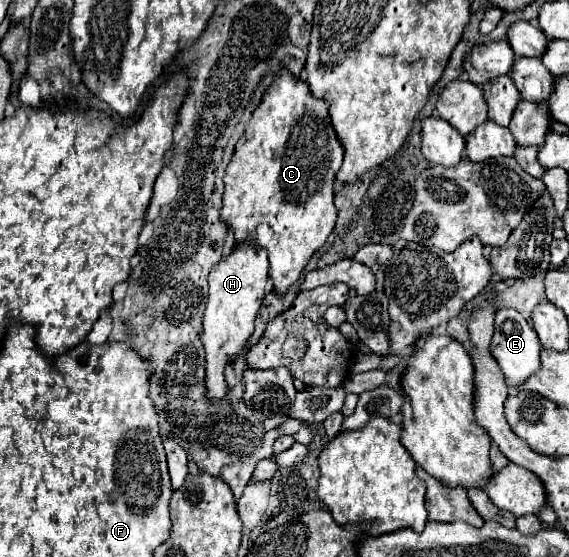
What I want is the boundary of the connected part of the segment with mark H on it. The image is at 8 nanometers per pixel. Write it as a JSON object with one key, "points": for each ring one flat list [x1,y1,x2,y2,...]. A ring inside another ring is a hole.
{"points":[[245,243,245,245,237,245,233,253,227,259,219,261,209,275,209,297,205,307,203,331,201,331,201,343,205,347,205,361,207,361,205,397,209,401,219,401,227,395,225,369,245,349,247,339,253,335,255,317,265,297,265,287,269,279,267,269,269,269,269,261,265,249,257,249]]}

